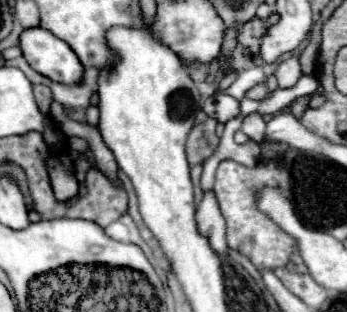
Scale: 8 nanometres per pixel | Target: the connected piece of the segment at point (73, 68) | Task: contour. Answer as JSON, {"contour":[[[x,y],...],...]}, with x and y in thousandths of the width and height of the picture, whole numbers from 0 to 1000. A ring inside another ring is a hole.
{"contour":[[[127,90],[69,96],[58,115],[58,147],[75,199],[121,244],[190,276],[219,276],[236,263],[242,212],[231,186],[150,103]]]}

